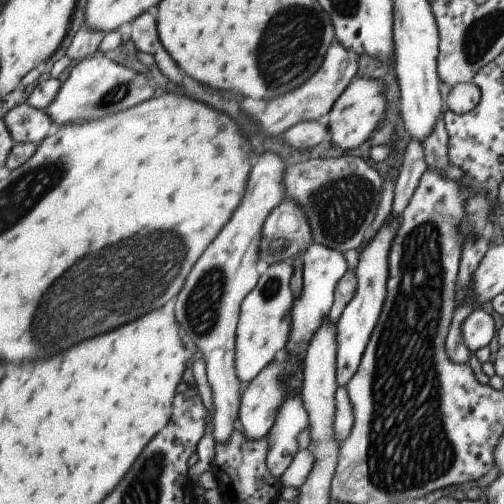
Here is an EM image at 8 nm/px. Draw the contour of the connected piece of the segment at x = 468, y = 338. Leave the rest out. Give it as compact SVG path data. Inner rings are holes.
M475 309L462 324L462 339L469 352L486 346L493 338L493 318L482 309Z

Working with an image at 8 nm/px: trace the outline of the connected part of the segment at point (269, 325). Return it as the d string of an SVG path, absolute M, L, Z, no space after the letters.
M291 260L265 266L260 282L244 300L236 338L236 371L244 386L255 380L266 366L285 352L289 344L294 325L292 308L296 301L292 289L295 271L296 266Z

